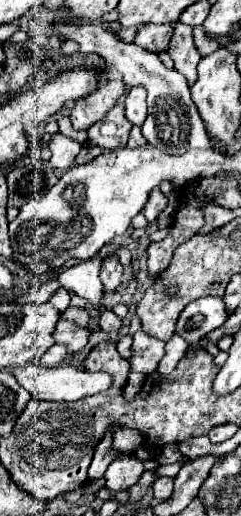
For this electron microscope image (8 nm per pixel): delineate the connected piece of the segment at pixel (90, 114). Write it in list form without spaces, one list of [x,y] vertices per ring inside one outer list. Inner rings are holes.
[[[108,80],[86,100],[76,102],[76,106],[70,114],[72,126],[76,130],[88,130],[92,124],[100,122],[116,106],[116,102],[122,94],[124,94],[122,80]]]

